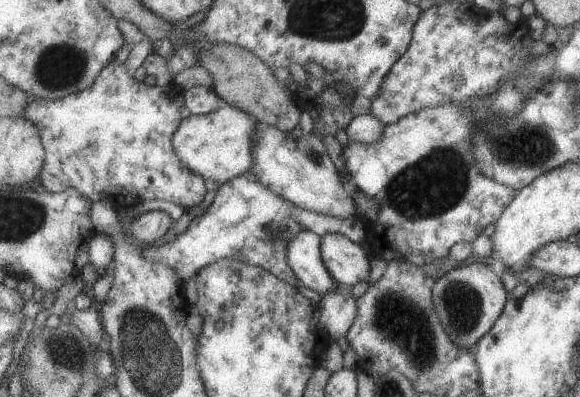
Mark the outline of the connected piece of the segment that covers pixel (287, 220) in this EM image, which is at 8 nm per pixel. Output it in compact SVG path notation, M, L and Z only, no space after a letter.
M244 172L219 186L214 200L202 215L197 214L186 232L176 235L172 242L162 246L148 245L139 251L142 258L162 262L176 270L183 285L198 273L202 266L228 258L266 270L281 282L301 289L298 280L286 263L285 244L303 229L291 216L294 206L284 198L270 192L258 182L252 172Z

